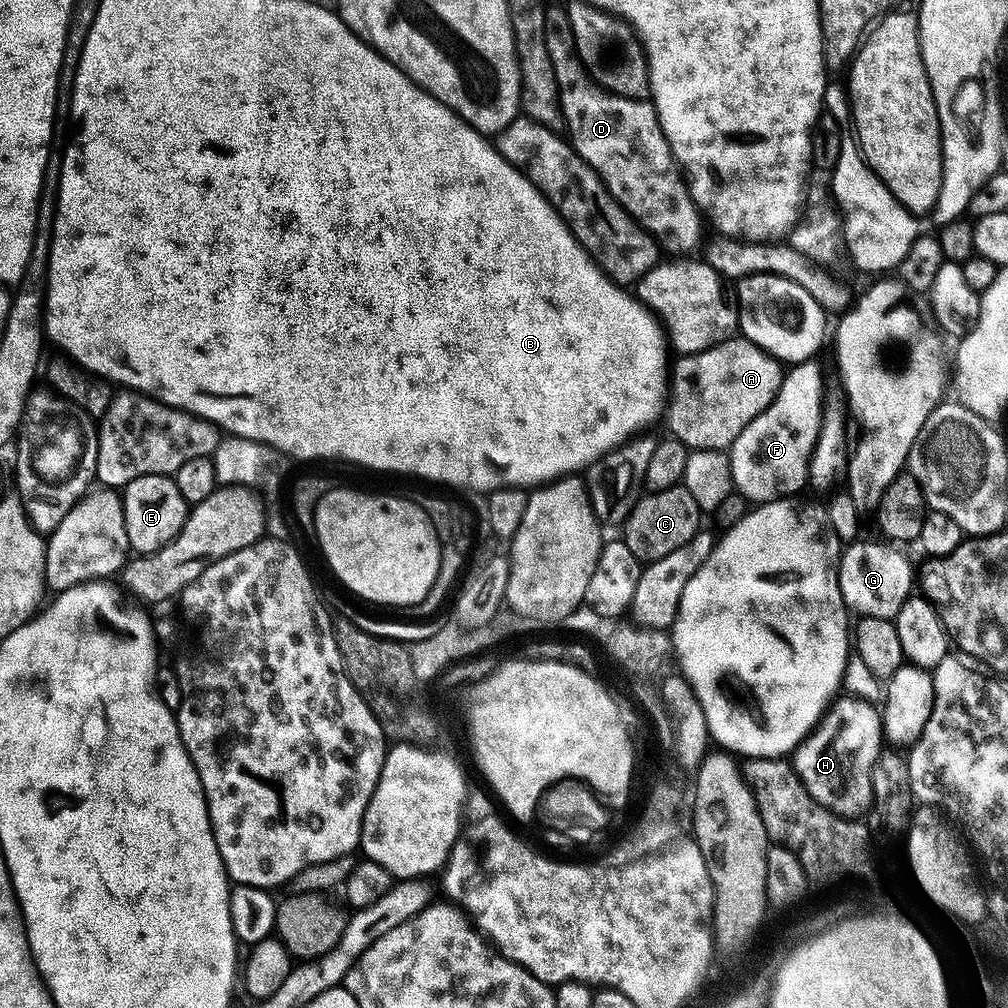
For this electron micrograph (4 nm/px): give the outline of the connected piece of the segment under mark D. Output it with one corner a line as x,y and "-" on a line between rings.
549,7
546,11
546,54
554,66
554,78
560,87
560,114
563,123
568,124
567,135
570,143
584,161
591,166
600,180
608,187
608,192
629,212
647,232
656,237
657,244
668,254
688,254
700,238
702,216
692,200
685,177
676,163
666,134
656,116
656,107
648,100
622,98
607,92
601,84
589,76
580,56
576,53
574,30
570,30
567,7

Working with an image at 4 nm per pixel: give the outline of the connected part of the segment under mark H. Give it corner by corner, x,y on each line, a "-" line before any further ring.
844,694
829,703
820,723
798,745
790,763
814,802
835,816
860,818
874,803
873,776
882,755
880,744
882,716
877,705

